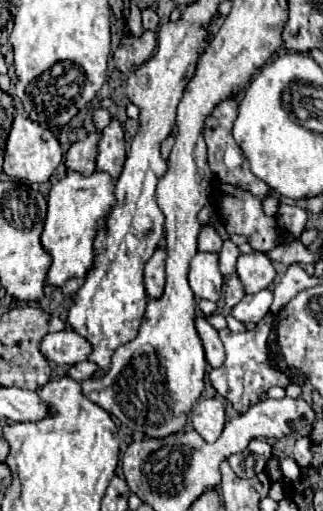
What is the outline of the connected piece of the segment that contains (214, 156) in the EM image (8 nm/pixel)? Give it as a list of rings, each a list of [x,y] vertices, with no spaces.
[[[234,98],[230,100],[224,100],[220,102],[214,112],[206,118],[206,124],[204,124],[204,138],[206,138],[206,146],[208,146],[208,162],[210,162],[210,168],[212,172],[216,174],[216,178],[224,184],[232,184],[232,186],[238,186],[246,192],[250,192],[252,196],[258,196],[260,200],[264,200],[266,196],[270,196],[270,186],[262,180],[258,180],[248,168],[240,168],[242,162],[244,162],[244,156],[242,156],[242,150],[238,148],[238,144],[234,142],[232,138],[232,124],[236,120],[236,114],[238,114],[238,104]]]

